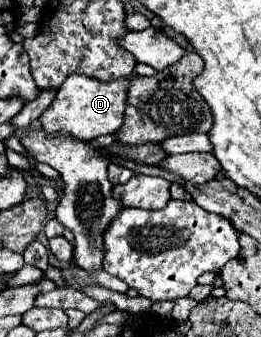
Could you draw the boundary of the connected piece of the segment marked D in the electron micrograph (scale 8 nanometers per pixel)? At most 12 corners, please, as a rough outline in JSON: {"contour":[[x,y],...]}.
{"contour":[[73,72],[39,122],[79,140],[123,124],[129,78]]}

